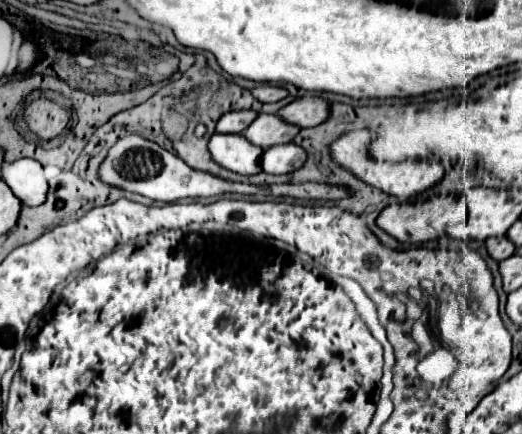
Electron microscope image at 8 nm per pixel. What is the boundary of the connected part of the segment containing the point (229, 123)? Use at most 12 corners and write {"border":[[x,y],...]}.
{"border":[[231,111],[217,121],[217,133],[243,133],[255,111]]}

